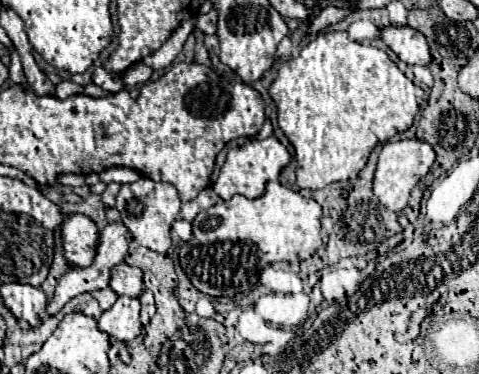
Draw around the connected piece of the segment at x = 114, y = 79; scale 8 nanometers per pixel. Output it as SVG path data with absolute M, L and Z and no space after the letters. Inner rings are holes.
M97 65L97 67L95 67L95 73L93 73L93 83L99 85L103 91L117 93L117 91L121 89L121 75L109 73L109 71L105 71L101 65Z

